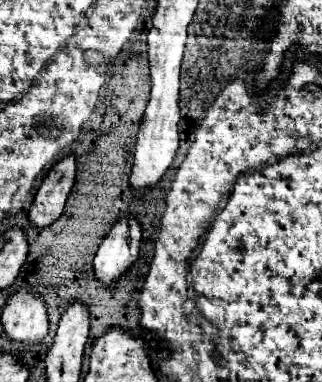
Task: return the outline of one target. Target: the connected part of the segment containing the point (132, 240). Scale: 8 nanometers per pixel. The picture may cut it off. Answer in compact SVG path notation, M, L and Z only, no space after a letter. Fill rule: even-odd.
M136 215L122 217L114 223L114 227L104 237L94 257L96 277L104 285L118 281L120 275L126 273L128 267L136 263L140 253L140 239L142 239L142 225L136 219Z

